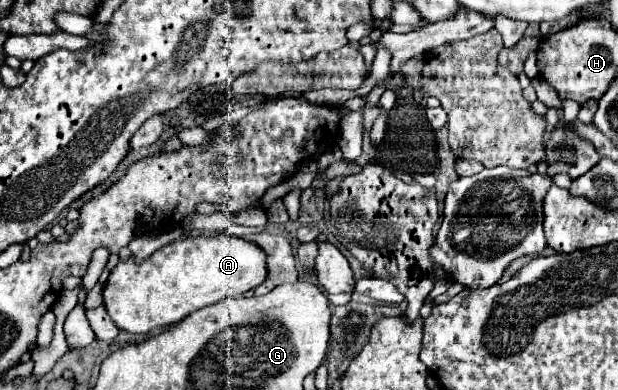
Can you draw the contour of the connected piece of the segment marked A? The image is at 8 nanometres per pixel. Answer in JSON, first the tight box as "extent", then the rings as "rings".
{"extent":[103,235,267,333],"rings":[[[211,235],[211,237],[199,237],[199,239],[179,239],[175,243],[169,243],[155,251],[147,261],[141,265],[135,263],[131,257],[129,261],[119,261],[119,265],[111,271],[105,289],[103,289],[103,303],[111,315],[111,319],[117,323],[119,329],[129,333],[151,333],[155,329],[163,329],[169,325],[179,323],[193,311],[217,303],[227,297],[237,297],[253,289],[253,285],[261,285],[267,275],[267,255],[263,249],[259,249],[255,243],[249,243],[245,239],[235,239],[231,235]]]}

